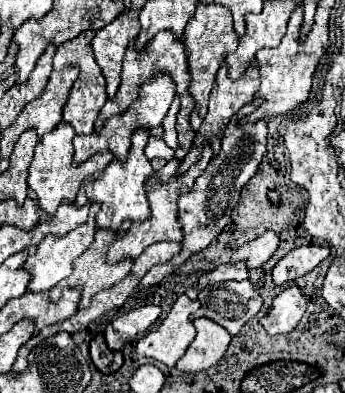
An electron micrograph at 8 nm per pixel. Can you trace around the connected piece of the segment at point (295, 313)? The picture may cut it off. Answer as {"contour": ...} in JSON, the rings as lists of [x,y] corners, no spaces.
{"contour":[[[289,286],[273,300],[269,312],[259,318],[259,324],[271,336],[287,334],[299,324],[301,316],[305,314],[305,306],[307,306],[307,300],[303,292],[297,286]]]}

